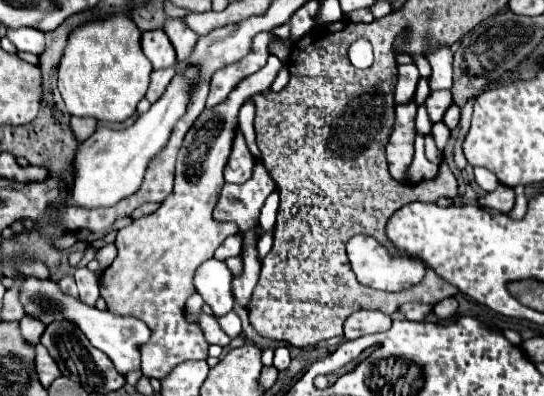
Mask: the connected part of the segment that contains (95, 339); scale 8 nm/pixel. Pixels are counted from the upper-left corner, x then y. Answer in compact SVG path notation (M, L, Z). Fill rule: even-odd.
M35 276L25 278L19 288L19 302L23 304L23 310L27 316L41 320L45 326L49 326L55 320L69 320L71 324L75 324L95 348L99 348L101 352L105 352L111 358L111 362L115 364L119 374L127 374L129 370L137 370L141 366L139 350L151 336L151 330L145 326L145 322L141 322L133 316L115 316L109 310L101 312L95 306L87 306L79 298L65 294L59 288L59 284L53 282L51 278L47 278L47 280L39 280Z

